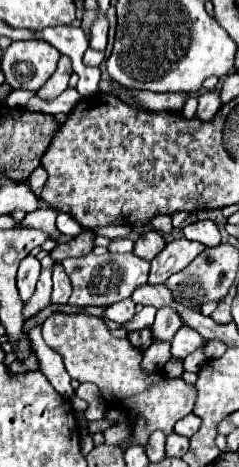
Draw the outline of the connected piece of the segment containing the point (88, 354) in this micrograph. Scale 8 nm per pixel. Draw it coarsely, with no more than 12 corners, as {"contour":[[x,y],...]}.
{"contour":[[87,314],[43,340],[73,380],[127,412],[119,444],[147,446],[195,406],[195,384],[141,368],[143,350]]}

